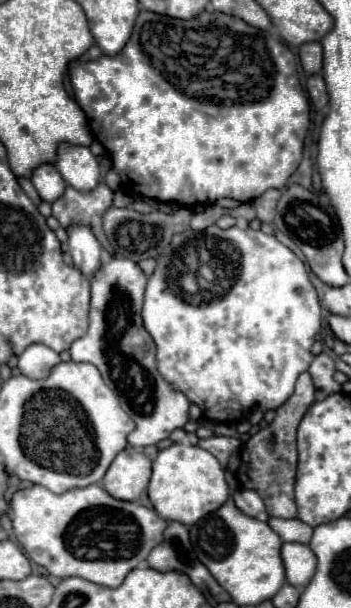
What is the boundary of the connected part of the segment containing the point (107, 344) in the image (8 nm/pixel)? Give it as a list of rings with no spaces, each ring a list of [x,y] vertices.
[[[121,257],[103,261],[91,277],[89,329],[69,349],[73,361],[95,365],[107,387],[119,395],[123,409],[137,425],[127,437],[129,445],[133,447],[157,445],[159,441],[167,439],[175,429],[181,429],[189,421],[191,407],[189,399],[181,391],[175,391],[157,371],[157,347],[141,319],[145,287],[147,275],[135,261]]]

